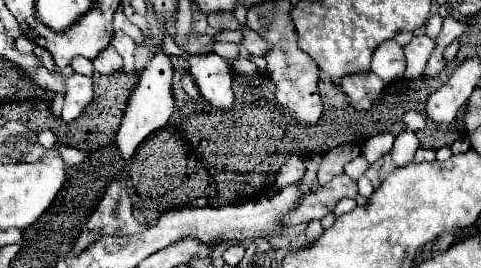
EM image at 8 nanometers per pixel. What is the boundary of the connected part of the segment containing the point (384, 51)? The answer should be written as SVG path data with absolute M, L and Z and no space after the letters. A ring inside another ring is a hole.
M385 40L383 44L379 44L373 52L371 70L383 82L393 82L393 80L403 78L403 72L405 72L403 46L397 46L397 42L393 40Z

